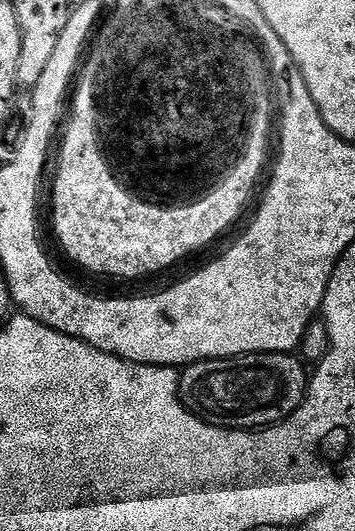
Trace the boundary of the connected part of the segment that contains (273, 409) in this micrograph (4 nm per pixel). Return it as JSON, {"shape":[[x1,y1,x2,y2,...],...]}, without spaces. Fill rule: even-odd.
{"shape":[[250,353,247,357,235,357,223,361,196,361,194,365,188,366,188,368,180,374,179,392,181,394,181,401,190,413,194,413,199,420,205,421,209,425,215,426,217,429,248,429,250,431,264,429,268,426,277,424,279,421,285,420,285,418,294,413,303,403,305,390,307,388,307,369,305,373,304,368,306,369,306,366,302,364,296,356,288,353]]}

